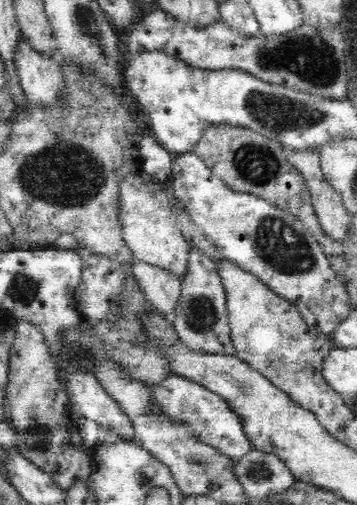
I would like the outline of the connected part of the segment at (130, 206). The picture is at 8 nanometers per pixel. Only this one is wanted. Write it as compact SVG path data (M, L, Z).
M140 167L134 173L126 175L119 186L119 216L123 239L133 253L134 260L161 267L181 280L184 279L188 271L189 243L176 228L164 182L157 181Z

